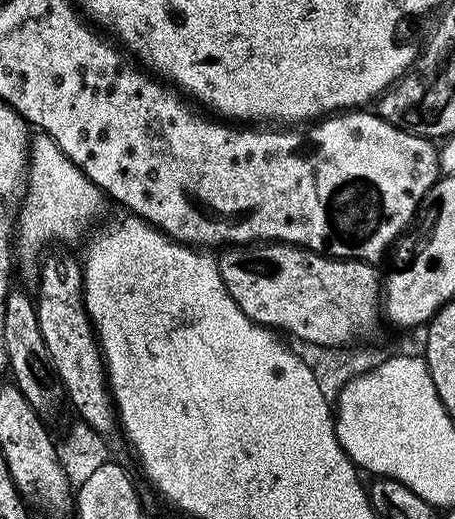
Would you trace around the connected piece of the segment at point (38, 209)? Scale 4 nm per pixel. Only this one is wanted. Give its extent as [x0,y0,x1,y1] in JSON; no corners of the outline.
[17,133,105,260]

